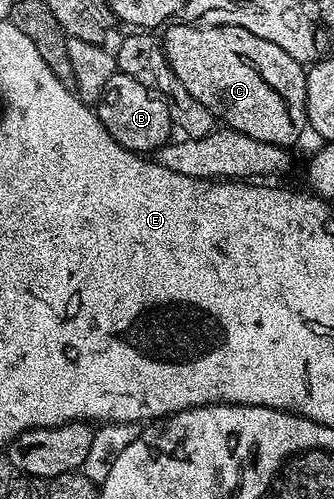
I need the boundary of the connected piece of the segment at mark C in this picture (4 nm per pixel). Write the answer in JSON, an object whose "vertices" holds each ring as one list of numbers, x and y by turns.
{"vertices":[[173,21,164,31,165,56,175,77,183,81,187,93,199,105,213,114,214,120,222,119,228,130,280,147,292,148,301,134,306,134,306,68,295,57,283,53,279,45,271,45,271,41,263,41,263,37,235,25,196,27,194,23]]}

